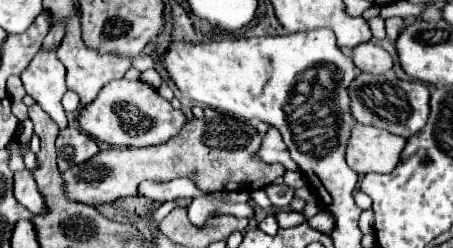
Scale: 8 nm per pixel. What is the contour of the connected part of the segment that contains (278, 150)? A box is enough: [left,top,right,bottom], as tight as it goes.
[257,127,297,171]

